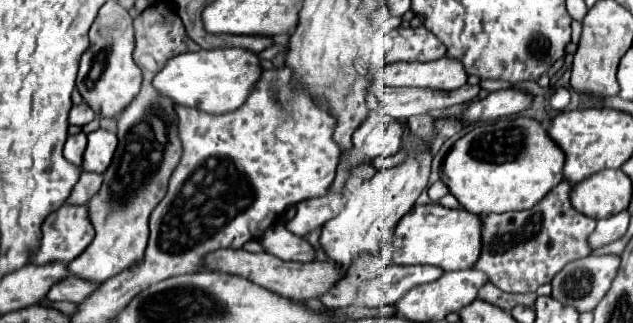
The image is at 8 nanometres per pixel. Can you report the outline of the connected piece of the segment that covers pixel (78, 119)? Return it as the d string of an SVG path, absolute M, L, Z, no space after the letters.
M73 104L73 108L69 112L68 122L70 125L82 127L83 124L91 122L93 118L95 118L95 114L87 104Z

